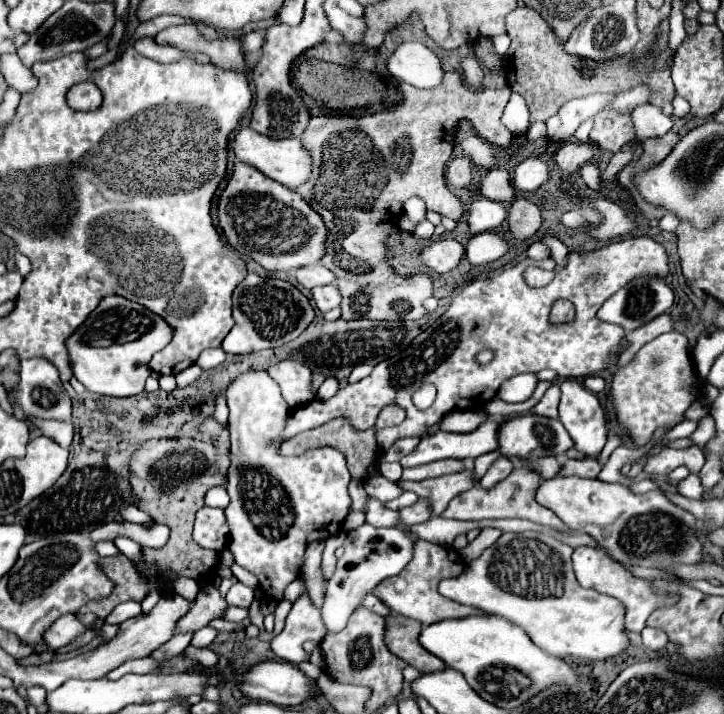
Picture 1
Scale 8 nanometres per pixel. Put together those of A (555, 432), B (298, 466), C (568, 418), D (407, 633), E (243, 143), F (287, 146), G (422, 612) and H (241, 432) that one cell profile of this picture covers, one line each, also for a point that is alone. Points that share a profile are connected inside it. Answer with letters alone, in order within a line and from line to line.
A
B H
C
D
E F
G

